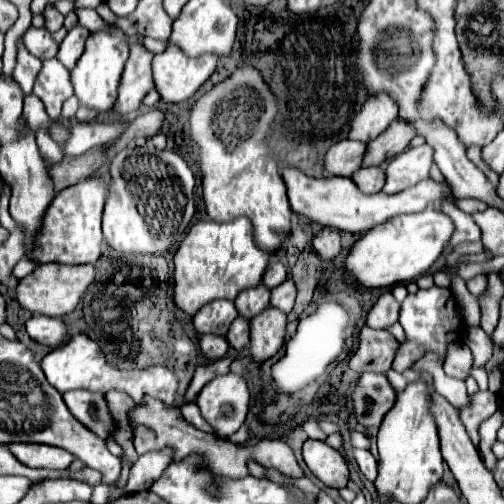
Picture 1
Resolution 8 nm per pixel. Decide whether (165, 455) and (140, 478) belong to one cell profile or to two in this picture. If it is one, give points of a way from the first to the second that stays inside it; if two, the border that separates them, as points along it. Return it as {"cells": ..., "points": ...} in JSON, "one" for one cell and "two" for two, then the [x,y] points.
{"cells":"one","points":[[150,469]]}

